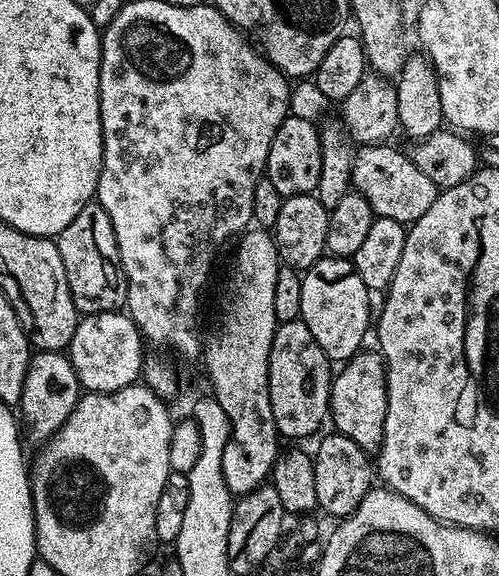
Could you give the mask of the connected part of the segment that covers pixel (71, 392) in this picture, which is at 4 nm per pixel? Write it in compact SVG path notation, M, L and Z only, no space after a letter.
M35 351L25 373L23 396L17 404L26 438L28 435L31 439L47 441L58 433L61 425L65 425L69 413L73 413L80 394L79 379L75 376L71 360L66 354L58 351Z

